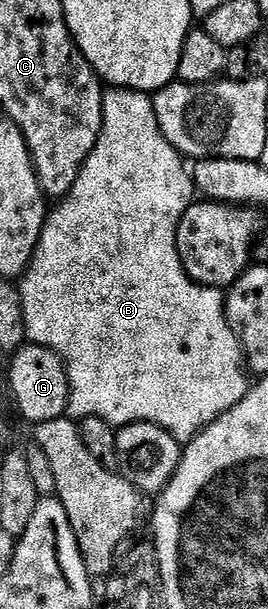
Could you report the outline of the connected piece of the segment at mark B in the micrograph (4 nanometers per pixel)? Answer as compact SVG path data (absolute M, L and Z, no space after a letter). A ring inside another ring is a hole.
M109 89L104 96L104 123L98 136L98 144L80 169L78 180L74 180L74 188L70 188L66 197L55 203L54 209L44 219L42 236L38 240L34 256L18 282L27 341L33 346L44 346L47 350L53 350L58 357L64 359L64 367L68 369L67 417L73 420L97 418L106 420L117 428L135 422L149 422L167 430L168 435L181 444L191 442L211 422L234 408L248 395L250 389L250 374L246 369L244 350L224 314L225 295L215 286L203 286L193 282L178 256L176 229L186 208L194 201L192 175L189 167L184 165L185 159L162 136L152 107L152 98L138 90Z

